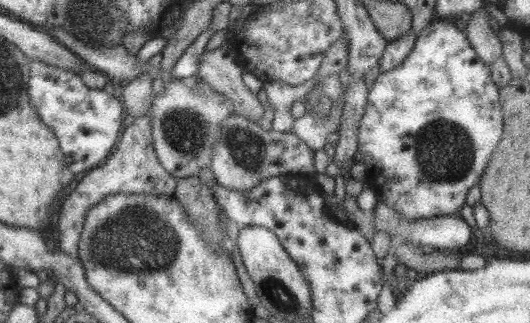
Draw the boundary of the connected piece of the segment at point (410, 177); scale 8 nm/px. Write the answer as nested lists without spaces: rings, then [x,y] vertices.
[[[432,20],[427,23],[418,32],[411,51],[401,61],[401,64],[397,64],[397,66],[393,66],[383,73],[378,73],[375,82],[371,85],[371,90],[368,91],[361,120],[357,126],[357,147],[363,155],[360,162],[366,167],[366,179],[369,179],[374,190],[383,197],[383,203],[389,205],[394,212],[401,213],[401,217],[411,220],[455,214],[459,208],[463,207],[467,191],[475,183],[481,181],[482,173],[486,171],[487,159],[492,156],[493,149],[495,149],[495,145],[503,133],[501,102],[498,92],[499,88],[493,83],[489,75],[489,64],[484,64],[477,57],[464,32],[456,29],[450,21]]]

